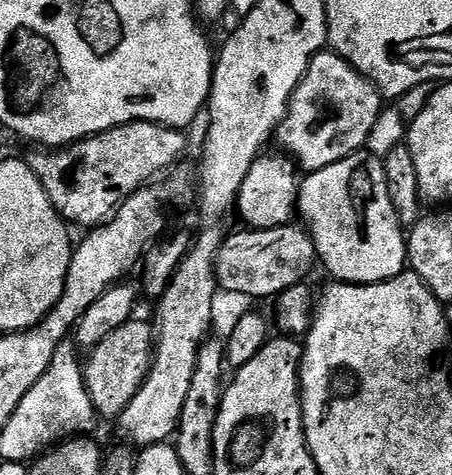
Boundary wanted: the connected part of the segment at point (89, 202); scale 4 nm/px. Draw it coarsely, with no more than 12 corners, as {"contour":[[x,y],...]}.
{"contour":[[131,121],[26,160],[91,231],[188,149]]}

